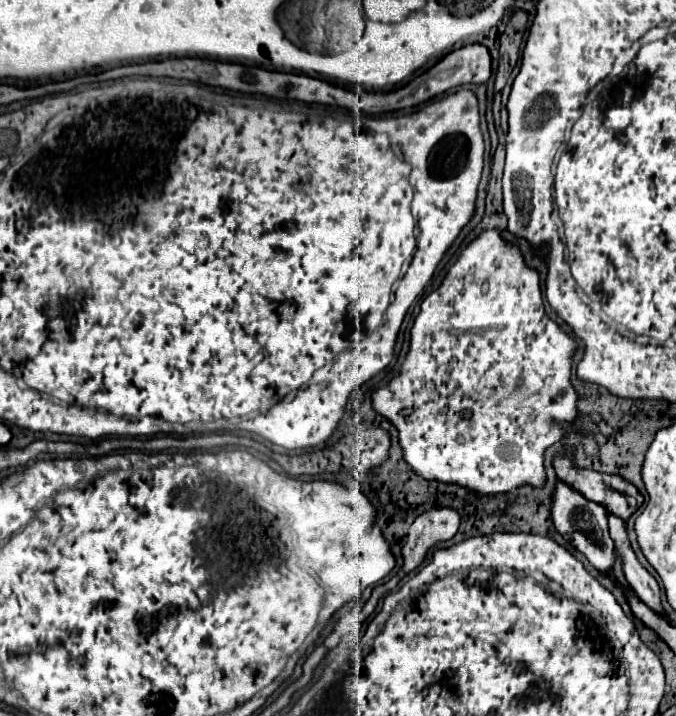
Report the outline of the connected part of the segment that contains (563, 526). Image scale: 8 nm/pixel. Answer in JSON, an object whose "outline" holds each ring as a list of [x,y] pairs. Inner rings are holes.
{"outline":[[[558,482],[554,490],[554,502],[552,502],[552,520],[556,530],[564,536],[564,540],[570,546],[574,546],[578,552],[582,552],[596,570],[604,574],[612,570],[614,558],[616,558],[614,540],[608,534],[608,514],[600,504],[586,500],[582,494],[572,490],[564,482]]]}

